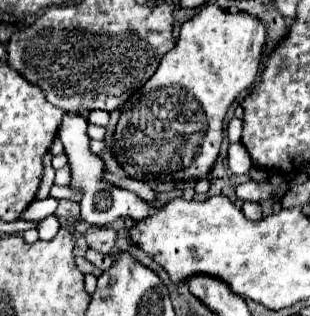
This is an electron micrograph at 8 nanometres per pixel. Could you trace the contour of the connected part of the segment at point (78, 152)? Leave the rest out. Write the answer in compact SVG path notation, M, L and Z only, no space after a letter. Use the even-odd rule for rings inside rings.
M64 114L60 128L58 128L58 138L64 144L64 152L68 156L68 166L70 166L70 184L68 188L80 190L82 200L80 200L80 216L84 222L92 226L110 226L114 220L130 216L134 220L142 220L144 216L150 214L150 206L136 196L134 192L126 188L118 188L106 180L106 164L104 160L90 150L90 136L88 136L88 120L80 114Z

